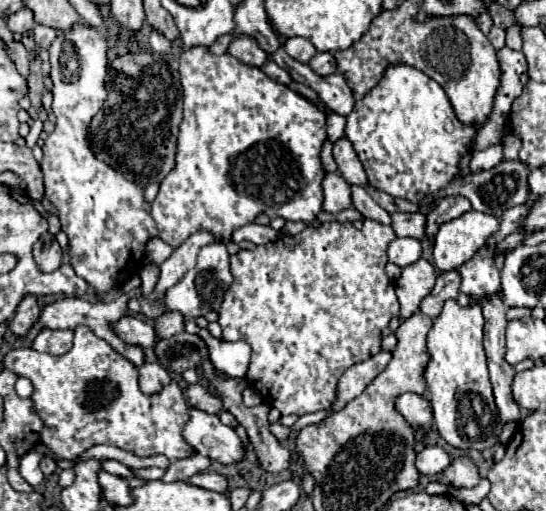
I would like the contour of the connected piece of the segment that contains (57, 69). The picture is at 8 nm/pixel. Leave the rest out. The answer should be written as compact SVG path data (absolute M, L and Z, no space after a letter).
M75 26L69 32L57 36L49 48L51 54L51 112L55 114L55 130L47 136L43 144L41 172L45 176L45 196L57 208L61 230L69 238L69 264L79 278L85 278L87 286L105 296L111 288L119 288L131 276L139 274L145 264L147 242L159 236L155 222L151 218L151 204L143 198L143 188L129 182L123 174L117 174L109 164L95 158L89 150L89 122L97 110L105 104L105 76L107 76L107 40L91 26Z

